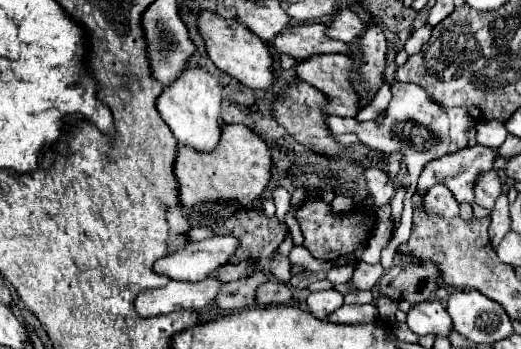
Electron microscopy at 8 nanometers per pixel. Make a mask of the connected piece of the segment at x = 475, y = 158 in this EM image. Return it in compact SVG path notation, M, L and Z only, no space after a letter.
M475 144L475 146L469 146L457 154L447 154L445 158L439 158L439 160L433 160L429 162L429 166L425 166L425 170L421 172L419 176L419 194L421 192L427 192L429 188L433 188L435 184L445 184L451 194L455 196L457 202L469 202L469 204L475 204L475 180L485 174L485 172L491 172L493 170L493 162L497 158L497 148L487 148L487 146L481 146L481 144Z

